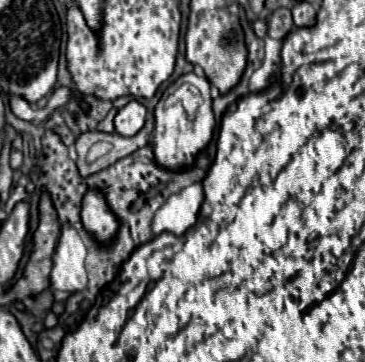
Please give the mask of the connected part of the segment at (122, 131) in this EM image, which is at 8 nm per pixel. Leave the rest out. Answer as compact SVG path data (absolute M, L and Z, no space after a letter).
M129 101L125 107L121 107L113 119L115 123L115 131L123 137L131 137L135 133L141 131L141 127L145 125L145 113L147 109L139 103L139 101Z

